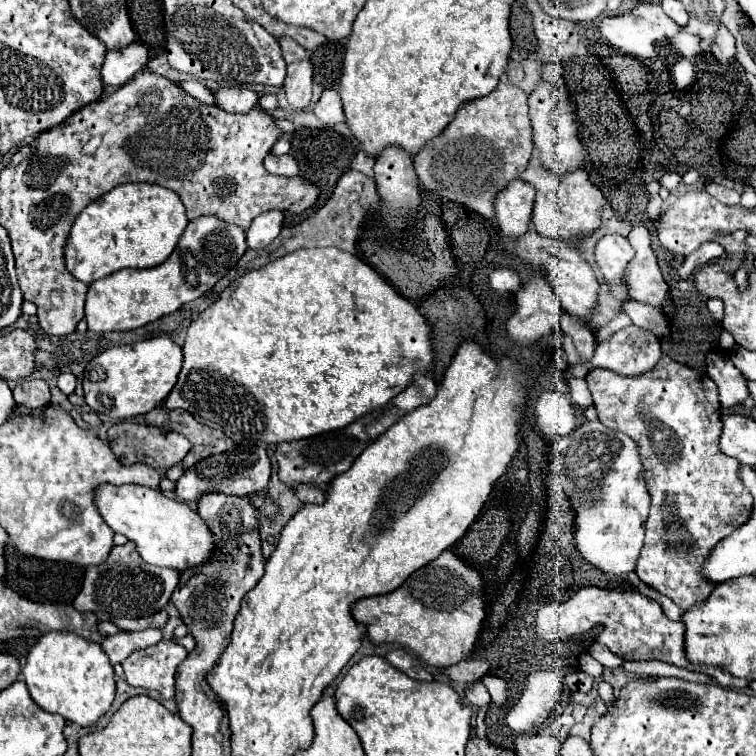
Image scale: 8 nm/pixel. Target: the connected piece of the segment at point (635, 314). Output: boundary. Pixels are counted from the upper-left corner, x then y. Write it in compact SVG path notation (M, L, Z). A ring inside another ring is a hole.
M630 300L622 304L622 310L632 318L632 324L654 332L658 338L668 336L670 326L666 322L666 316L660 310L656 310L654 306L638 302L638 300Z

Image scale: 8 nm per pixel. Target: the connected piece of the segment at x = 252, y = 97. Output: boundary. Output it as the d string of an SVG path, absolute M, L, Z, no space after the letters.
M220 88L216 94L218 106L226 112L250 112L258 106L260 94L248 88Z

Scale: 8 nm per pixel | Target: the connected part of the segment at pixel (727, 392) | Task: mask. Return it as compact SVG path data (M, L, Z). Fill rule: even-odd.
M707 354L706 374L708 374L708 376L716 382L716 386L718 386L722 408L730 408L730 406L734 406L734 404L742 404L742 402L748 398L746 378L744 378L742 372L732 364L730 358L723 362L716 354Z

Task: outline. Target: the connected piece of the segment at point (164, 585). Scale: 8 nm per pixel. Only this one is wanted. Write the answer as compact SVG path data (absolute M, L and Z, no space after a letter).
M126 542L124 546L114 546L104 564L86 568L82 590L72 604L80 612L94 612L102 616L110 614L112 618L146 618L160 612L168 604L178 578L178 570L150 566L142 560L134 542Z

